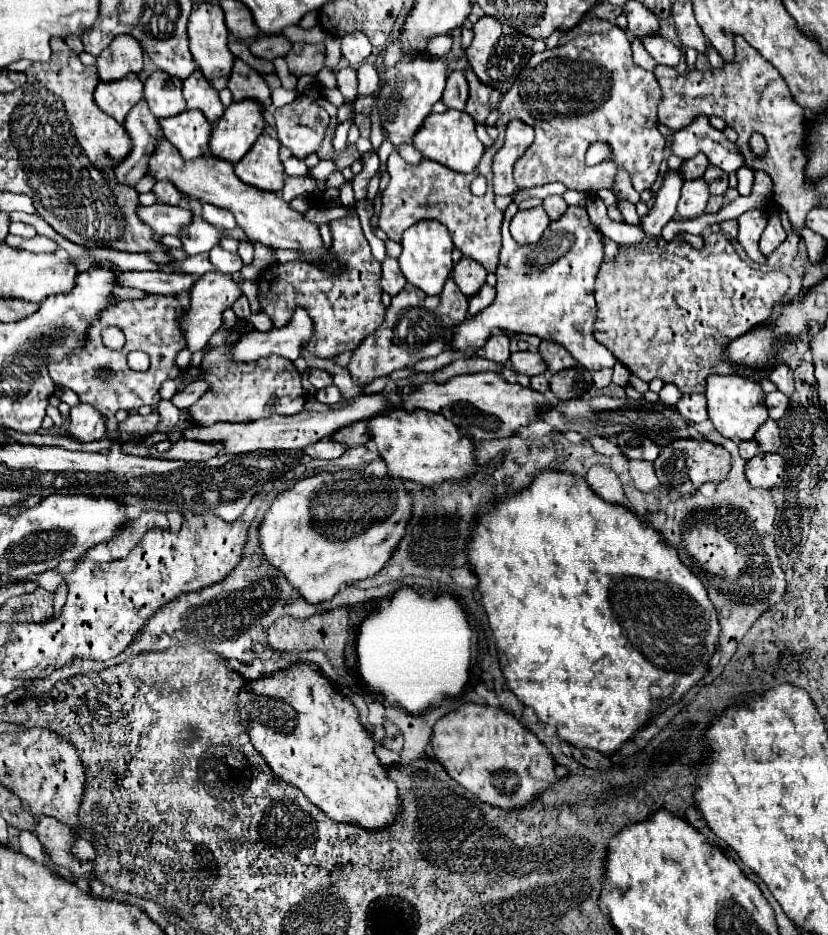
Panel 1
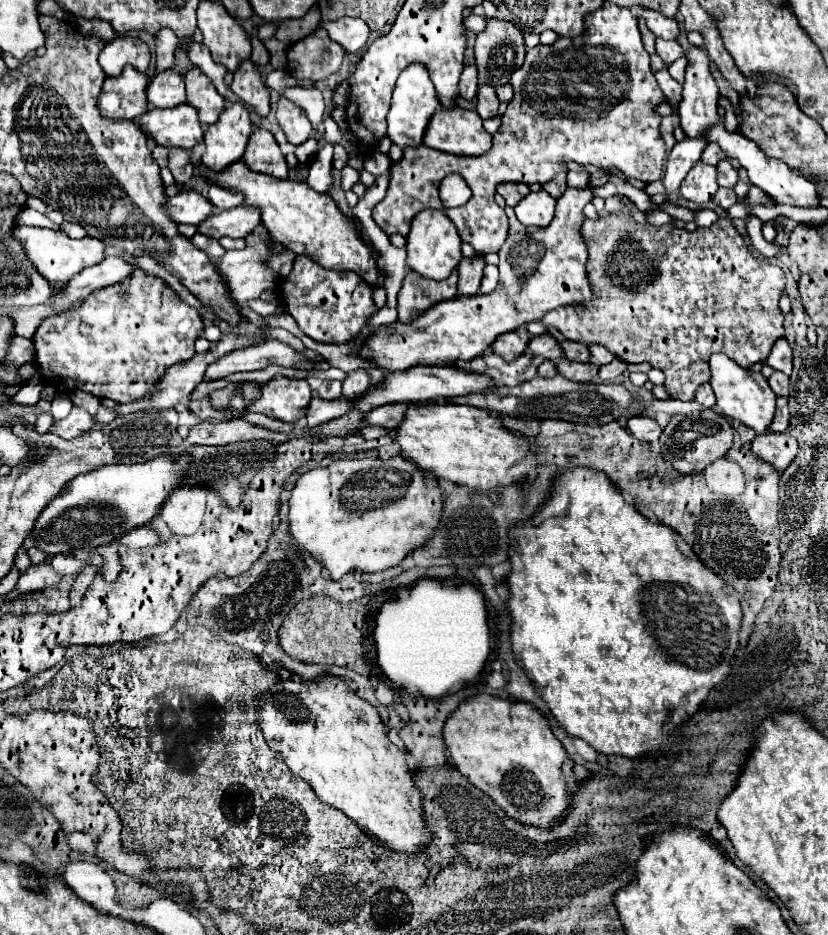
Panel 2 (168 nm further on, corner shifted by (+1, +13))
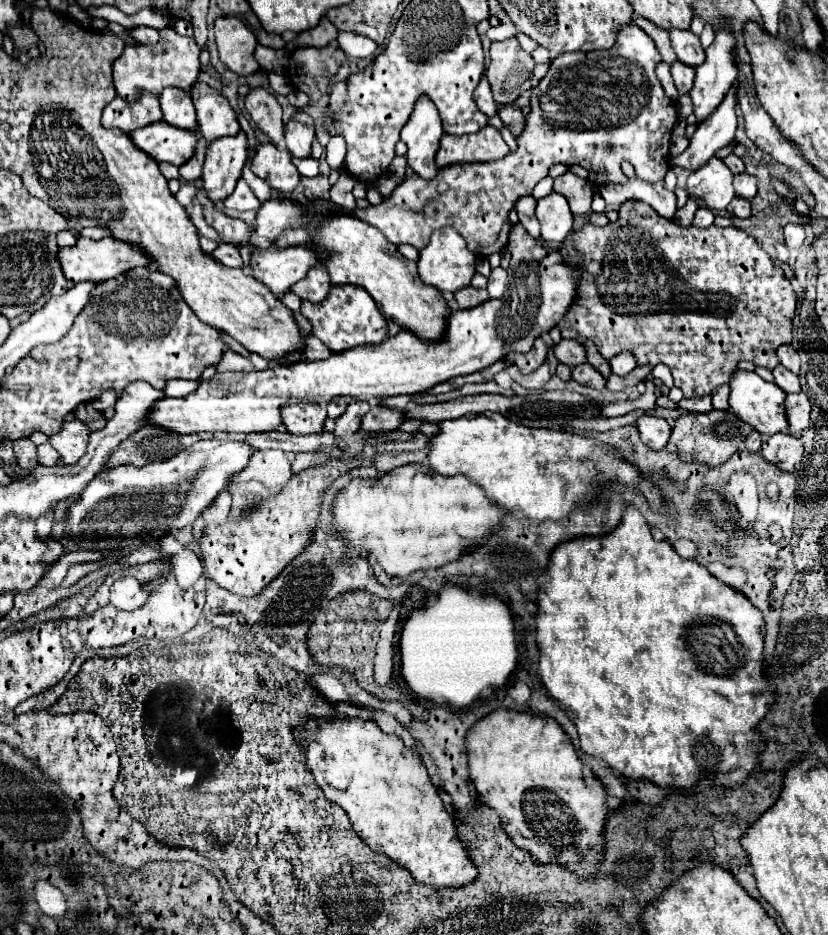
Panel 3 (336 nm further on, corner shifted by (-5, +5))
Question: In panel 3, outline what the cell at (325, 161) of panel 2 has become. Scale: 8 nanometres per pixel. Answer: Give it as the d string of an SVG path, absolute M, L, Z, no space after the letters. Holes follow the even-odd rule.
M342 172L340 178L338 178L338 182L336 182L336 186L330 188L330 200L336 206L340 206L342 210L348 210L348 212L354 210L356 208L356 198L352 196L354 184L356 184L356 180L350 174Z

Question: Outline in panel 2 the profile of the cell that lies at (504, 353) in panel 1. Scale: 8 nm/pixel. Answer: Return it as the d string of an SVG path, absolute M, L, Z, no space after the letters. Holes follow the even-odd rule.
M518 328L514 332L506 332L502 336L498 336L498 340L494 340L492 344L492 350L502 356L506 362L514 360L516 356L520 356L524 350L526 350L526 342L530 340L526 328Z

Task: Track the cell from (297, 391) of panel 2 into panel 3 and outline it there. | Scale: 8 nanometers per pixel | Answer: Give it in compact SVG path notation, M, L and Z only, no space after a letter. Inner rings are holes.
M296 404L296 406L282 408L282 418L284 418L286 430L290 434L298 434L298 436L322 432L326 416L328 416L326 408L318 406L318 404Z

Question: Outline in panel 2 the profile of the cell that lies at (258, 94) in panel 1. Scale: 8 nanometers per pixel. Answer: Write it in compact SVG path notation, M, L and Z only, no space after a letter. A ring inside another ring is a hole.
M244 60L238 66L230 88L240 98L240 102L252 106L260 116L266 116L270 112L270 92L252 60Z

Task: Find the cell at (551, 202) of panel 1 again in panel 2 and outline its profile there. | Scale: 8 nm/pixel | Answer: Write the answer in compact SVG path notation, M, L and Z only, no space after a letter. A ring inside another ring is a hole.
M566 172L556 174L556 176L554 176L550 182L542 184L542 188L544 188L546 192L550 192L550 196L554 196L554 198L562 196L562 192L566 190Z

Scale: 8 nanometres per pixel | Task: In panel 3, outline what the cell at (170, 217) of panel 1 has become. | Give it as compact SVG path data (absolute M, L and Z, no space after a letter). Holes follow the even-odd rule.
M210 200L206 202L204 206L204 216L206 216L206 222L218 232L218 240L220 242L226 242L226 244L232 244L236 248L252 248L252 242L250 242L250 236L254 232L254 228L238 218L230 218L226 214L222 214Z

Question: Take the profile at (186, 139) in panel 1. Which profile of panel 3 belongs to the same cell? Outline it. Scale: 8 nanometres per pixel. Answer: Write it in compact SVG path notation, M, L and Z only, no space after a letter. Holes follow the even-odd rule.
M164 120L148 124L148 128L130 132L130 138L136 148L152 156L156 162L170 162L174 166L180 166L190 160L196 146L194 132L174 128Z

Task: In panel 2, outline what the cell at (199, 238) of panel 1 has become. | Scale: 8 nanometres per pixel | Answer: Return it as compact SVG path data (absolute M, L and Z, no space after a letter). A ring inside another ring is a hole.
M234 208L234 210L224 210L224 212L214 212L210 214L204 224L198 224L198 232L210 238L244 238L250 234L256 226L260 224L260 214L258 210L252 208Z

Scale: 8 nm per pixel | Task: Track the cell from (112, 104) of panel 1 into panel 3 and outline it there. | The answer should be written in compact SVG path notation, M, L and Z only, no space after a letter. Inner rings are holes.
M142 92L140 100L136 102L126 102L120 96L116 96L104 108L104 114L102 114L104 128L120 128L126 134L160 120L162 120L162 110L160 110L158 98L152 96L150 92Z

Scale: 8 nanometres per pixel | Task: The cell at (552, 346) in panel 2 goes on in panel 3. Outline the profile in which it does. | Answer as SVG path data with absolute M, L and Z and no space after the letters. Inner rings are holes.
M560 340L554 346L554 356L558 358L558 362L568 364L568 366L576 366L576 364L586 362L584 346L578 340Z

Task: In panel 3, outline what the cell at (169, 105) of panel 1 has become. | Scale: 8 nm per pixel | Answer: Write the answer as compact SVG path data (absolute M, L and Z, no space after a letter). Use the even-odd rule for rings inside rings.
M166 88L160 94L160 104L164 112L164 120L176 128L198 132L196 112L190 96L180 88Z

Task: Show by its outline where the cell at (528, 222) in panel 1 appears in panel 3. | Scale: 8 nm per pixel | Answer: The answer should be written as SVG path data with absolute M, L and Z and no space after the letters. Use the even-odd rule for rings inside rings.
M556 192L538 200L536 218L540 220L540 226L542 226L542 238L558 244L572 230L572 220L574 220L566 198Z

